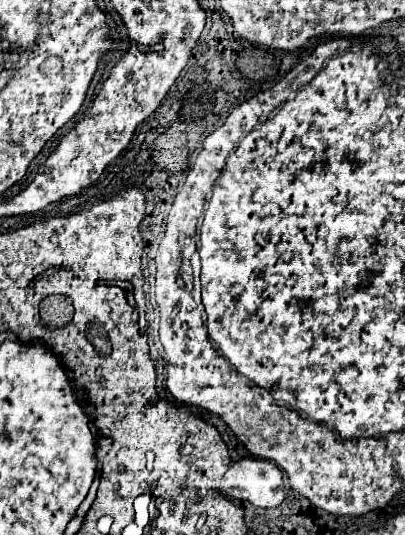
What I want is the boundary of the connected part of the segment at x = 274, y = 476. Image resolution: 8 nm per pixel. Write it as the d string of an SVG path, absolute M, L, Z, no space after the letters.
M242 459L229 466L223 475L221 491L231 499L249 501L255 507L279 507L283 491L283 473L265 459Z

